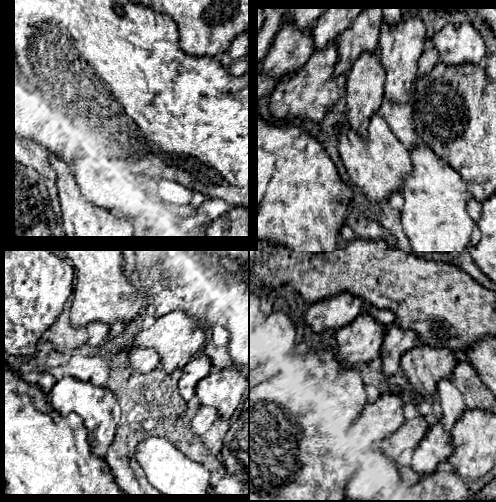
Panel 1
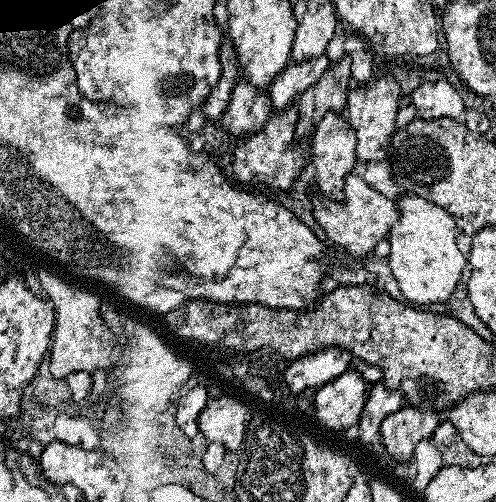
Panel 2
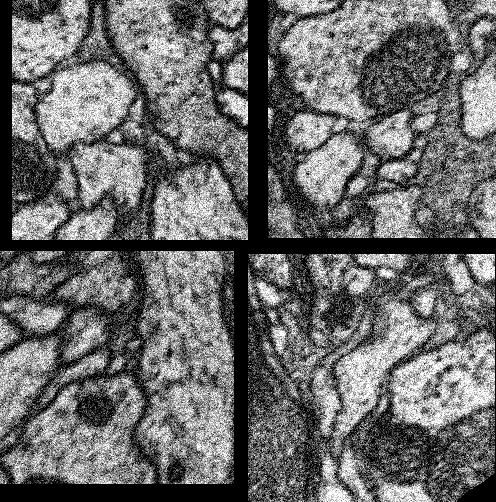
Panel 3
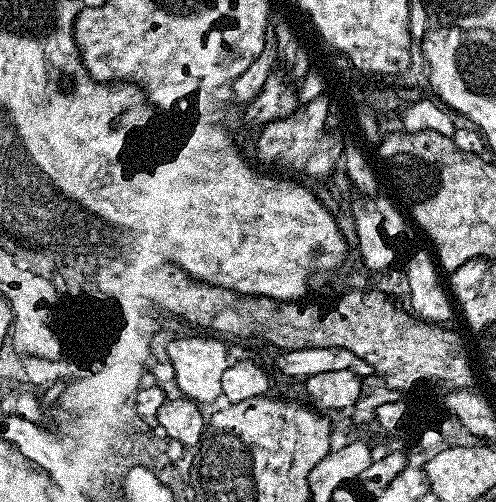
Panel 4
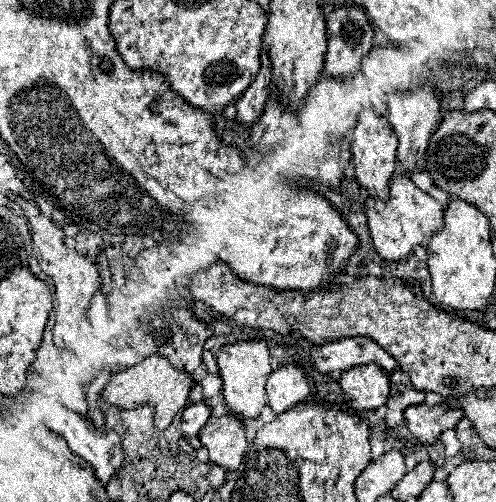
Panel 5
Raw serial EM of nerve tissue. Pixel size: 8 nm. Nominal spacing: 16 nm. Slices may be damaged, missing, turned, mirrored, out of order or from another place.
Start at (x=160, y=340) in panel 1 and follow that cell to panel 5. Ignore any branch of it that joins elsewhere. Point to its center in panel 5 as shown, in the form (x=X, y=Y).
(x=155, y=382)

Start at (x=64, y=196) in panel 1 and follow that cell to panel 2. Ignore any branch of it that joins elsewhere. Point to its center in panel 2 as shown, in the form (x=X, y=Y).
(x=81, y=343)

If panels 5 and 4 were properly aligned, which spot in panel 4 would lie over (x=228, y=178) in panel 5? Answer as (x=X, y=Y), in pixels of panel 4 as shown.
(x=202, y=156)

